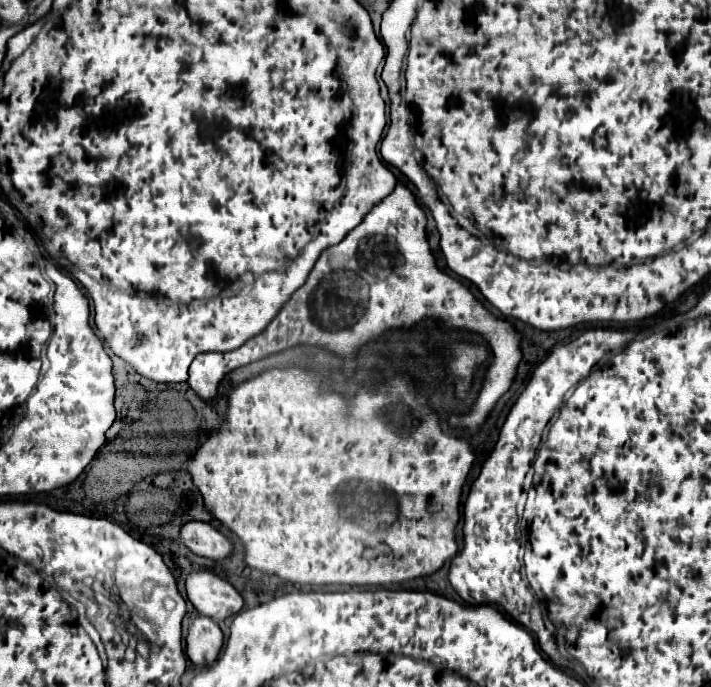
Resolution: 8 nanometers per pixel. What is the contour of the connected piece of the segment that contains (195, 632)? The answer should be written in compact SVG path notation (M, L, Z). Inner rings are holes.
M198 616L192 620L192 626L186 636L186 654L192 660L192 664L212 664L218 658L222 644L224 636L214 620L206 616Z

